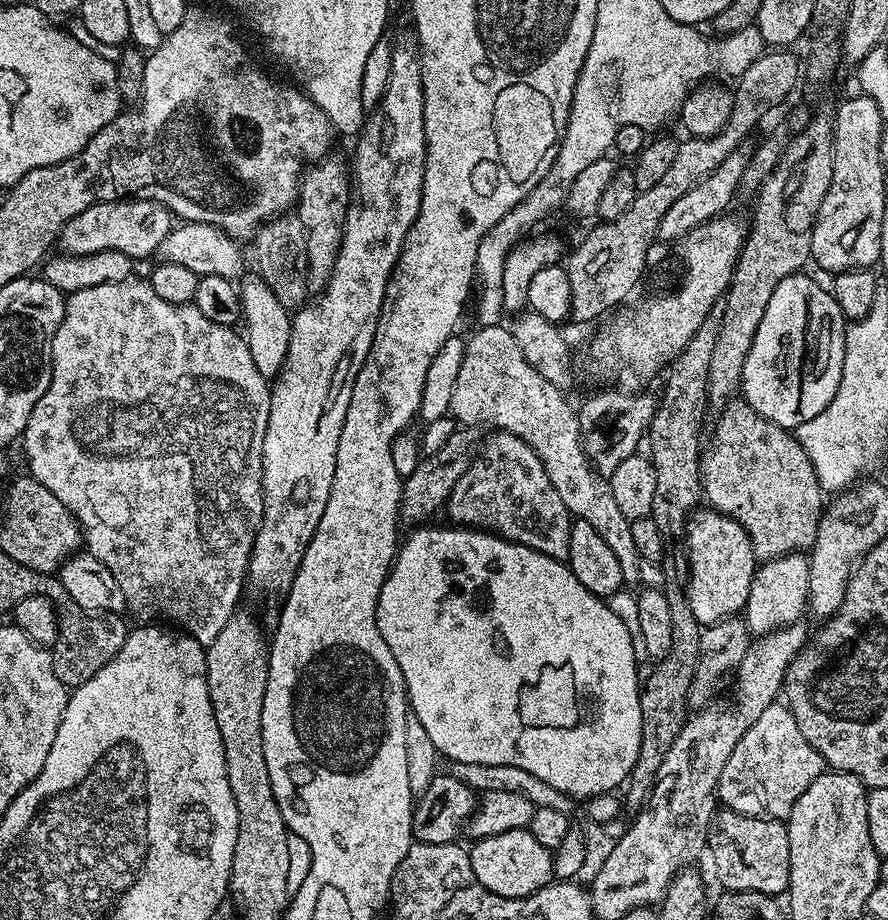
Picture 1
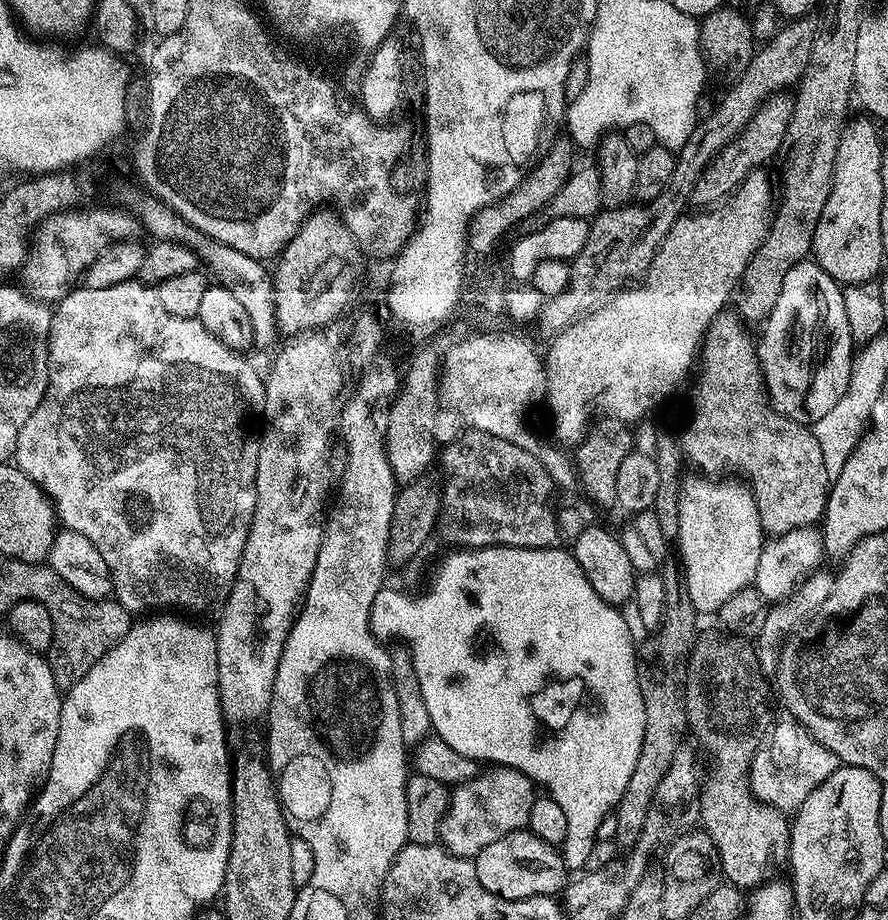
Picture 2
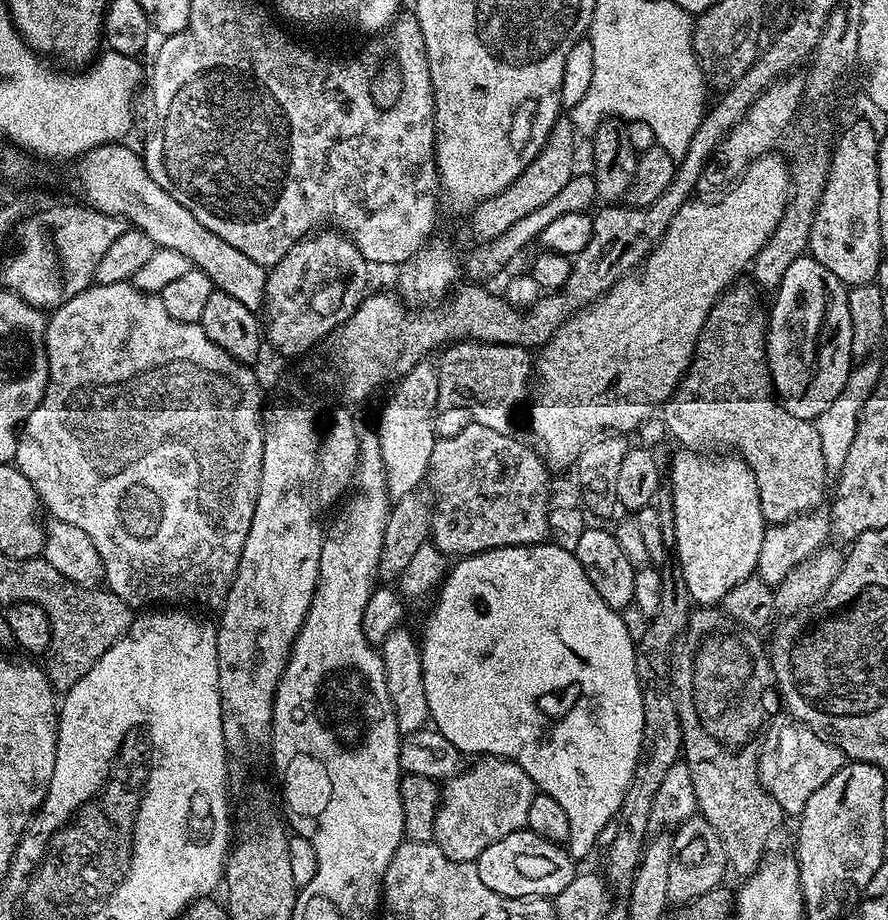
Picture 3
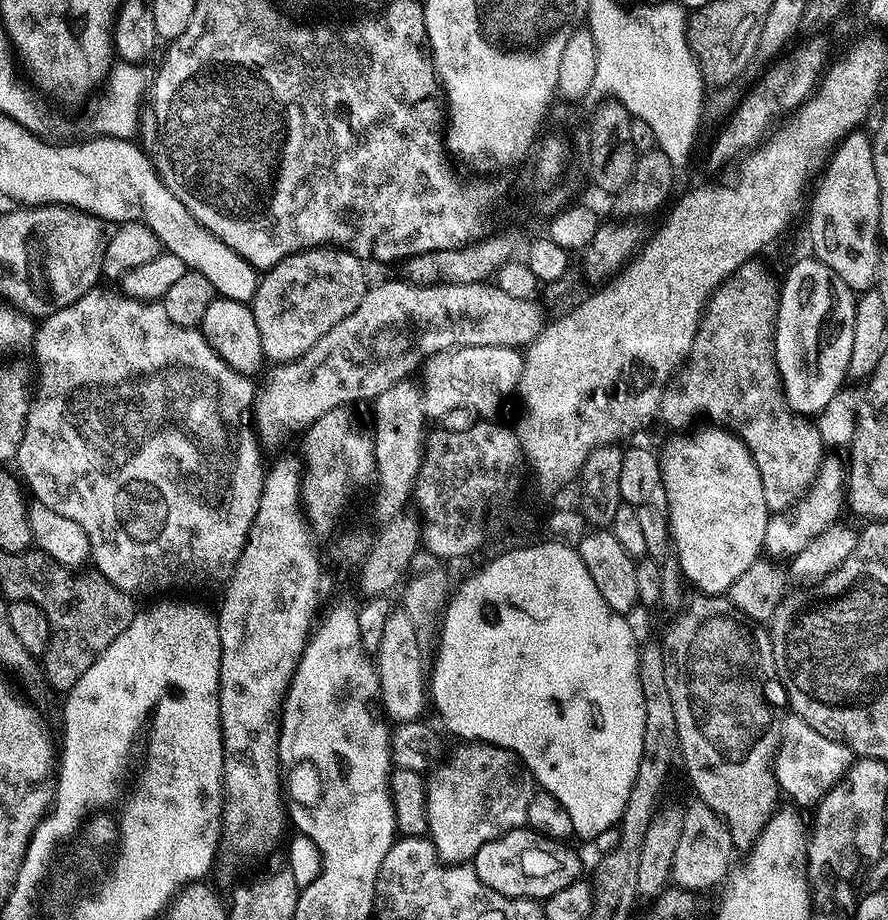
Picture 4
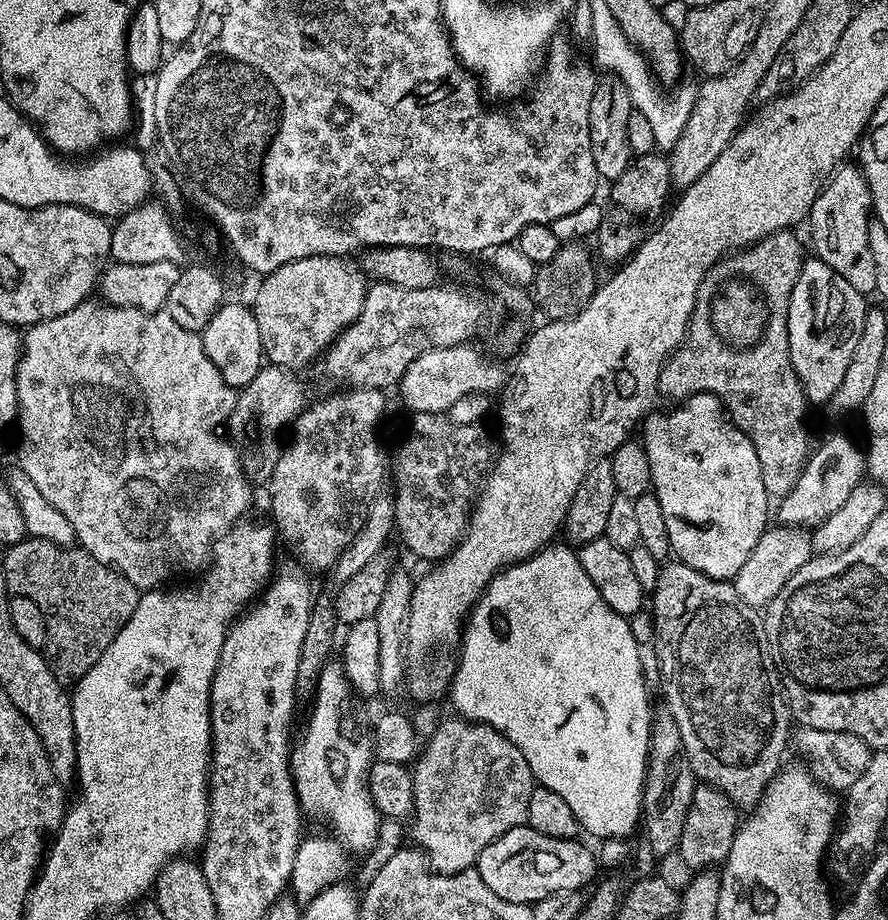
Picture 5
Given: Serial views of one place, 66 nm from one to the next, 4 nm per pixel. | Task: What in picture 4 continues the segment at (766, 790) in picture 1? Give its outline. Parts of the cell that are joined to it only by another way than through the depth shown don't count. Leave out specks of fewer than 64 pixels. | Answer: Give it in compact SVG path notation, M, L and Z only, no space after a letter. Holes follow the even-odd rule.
M790 712L787 715L787 718L784 718L784 727L781 729L776 763L773 765L776 781L781 791L786 796L792 797L796 803L812 806L825 792L829 792L838 781L843 779L844 774L855 763L856 756L844 743L818 734L796 713Z

